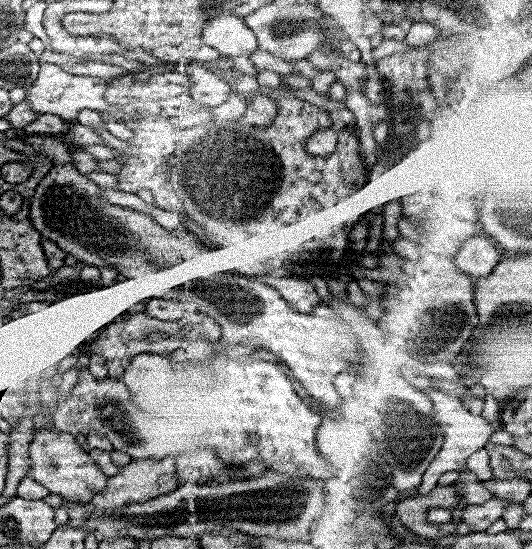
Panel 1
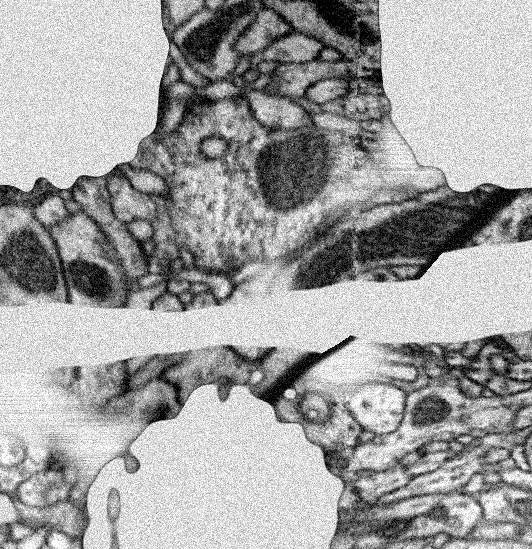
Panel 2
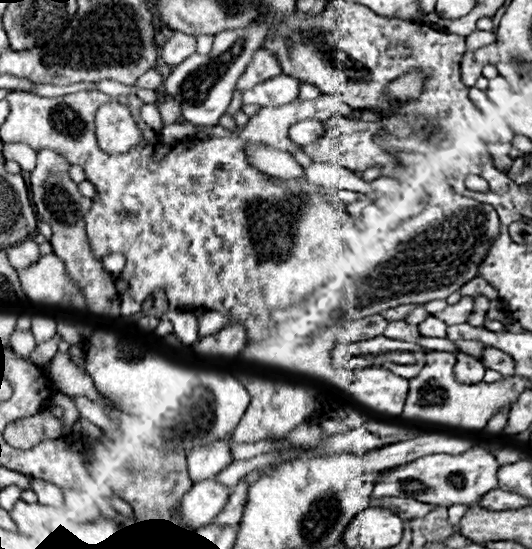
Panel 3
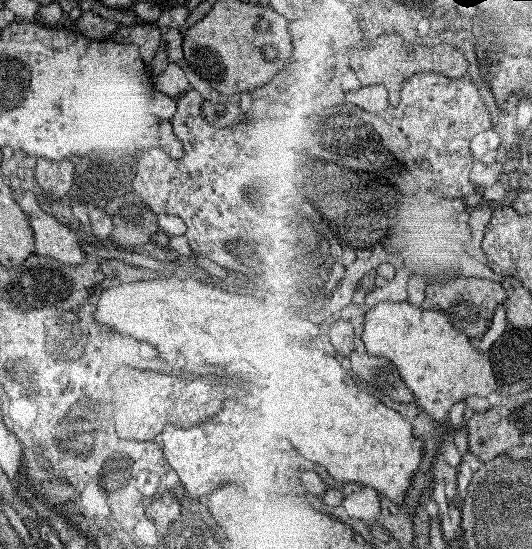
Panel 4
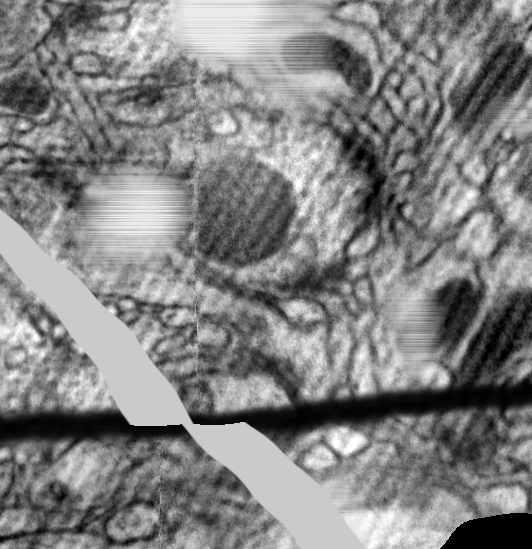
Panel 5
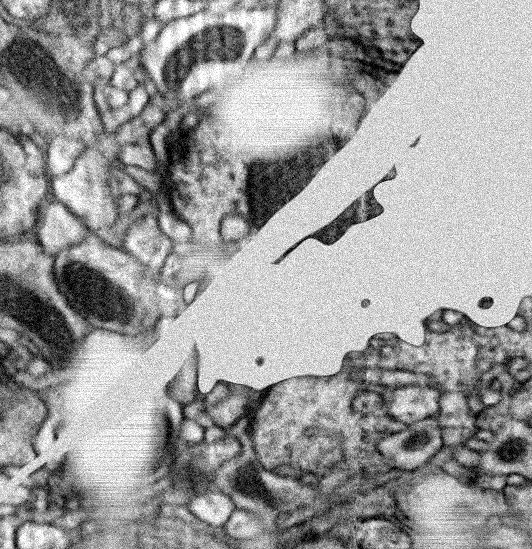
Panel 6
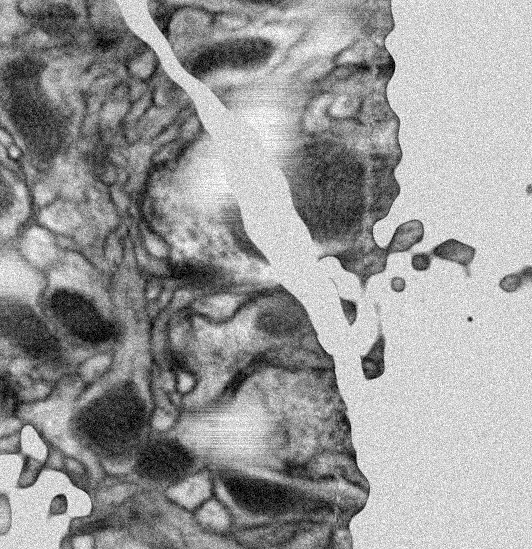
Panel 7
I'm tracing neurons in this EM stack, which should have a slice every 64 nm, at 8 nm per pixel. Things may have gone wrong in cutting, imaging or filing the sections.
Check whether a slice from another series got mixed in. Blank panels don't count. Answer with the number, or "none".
4

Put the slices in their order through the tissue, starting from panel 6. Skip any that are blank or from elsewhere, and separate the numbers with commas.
6, 5, 7, 1, 2, 3

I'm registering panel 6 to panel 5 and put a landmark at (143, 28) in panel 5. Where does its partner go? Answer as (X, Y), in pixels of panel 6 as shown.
(379, 4)

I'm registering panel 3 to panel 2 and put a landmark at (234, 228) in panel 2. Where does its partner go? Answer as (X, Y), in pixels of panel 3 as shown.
(211, 264)

